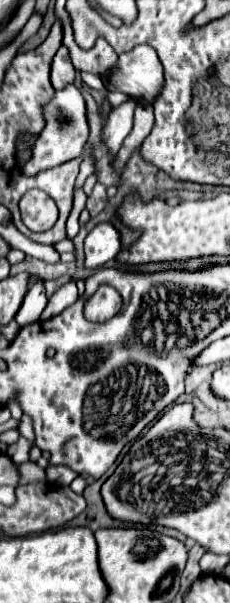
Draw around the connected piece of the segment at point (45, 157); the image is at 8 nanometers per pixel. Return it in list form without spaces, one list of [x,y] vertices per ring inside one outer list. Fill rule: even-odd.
[[[73,84],[67,86],[65,90],[55,92],[55,98],[45,106],[45,120],[47,120],[47,124],[45,124],[39,140],[35,142],[31,160],[21,166],[23,174],[27,174],[27,176],[35,176],[35,174],[49,170],[53,166],[59,166],[67,160],[79,158],[83,154],[85,142],[89,138],[89,126],[87,126],[87,118],[85,118],[85,100],[81,96],[81,90],[75,88]]]

